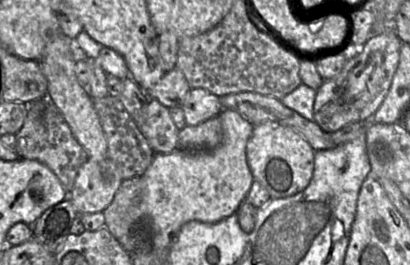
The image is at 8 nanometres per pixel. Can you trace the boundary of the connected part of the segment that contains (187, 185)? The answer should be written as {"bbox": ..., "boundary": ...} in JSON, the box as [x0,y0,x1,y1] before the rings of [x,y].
{"bbox":[140,109,254,249],"boundary":[[[223,109],[218,115],[223,128],[223,140],[212,150],[187,152],[178,148],[168,154],[155,153],[152,163],[142,175],[146,184],[140,203],[143,221],[152,233],[152,245],[156,249],[171,248],[181,227],[188,221],[216,223],[234,214],[246,199],[254,181],[246,159],[246,145],[254,125],[232,109]]]}

